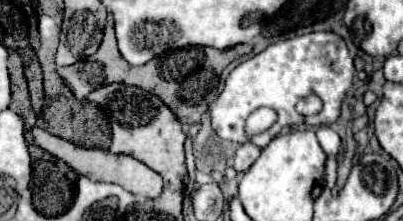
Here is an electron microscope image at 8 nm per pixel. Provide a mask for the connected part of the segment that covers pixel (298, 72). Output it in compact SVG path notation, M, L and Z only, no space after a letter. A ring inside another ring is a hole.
M311 32L303 36L295 36L291 40L283 40L277 44L271 44L257 56L241 62L231 70L231 74L225 80L223 92L217 96L217 100L211 106L211 126L217 132L219 138L235 142L235 144L245 144L253 142L259 148L265 148L285 126L329 126L333 124L339 114L341 114L341 102L345 94L353 86L353 58L347 52L345 42L341 36L333 32ZM315 94L321 98L323 108L315 116L299 116L295 110L295 104L309 96ZM257 106L269 106L279 114L279 120L263 134L257 136L247 136L243 126L249 116Z

